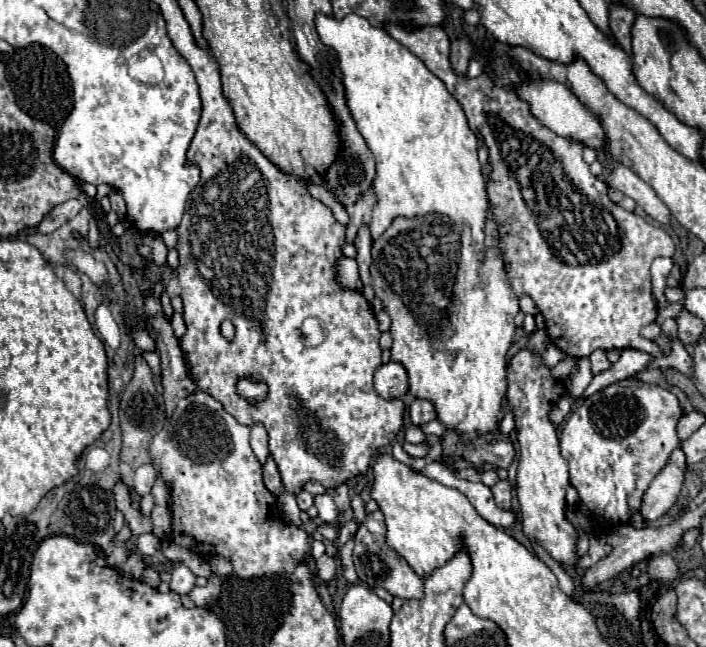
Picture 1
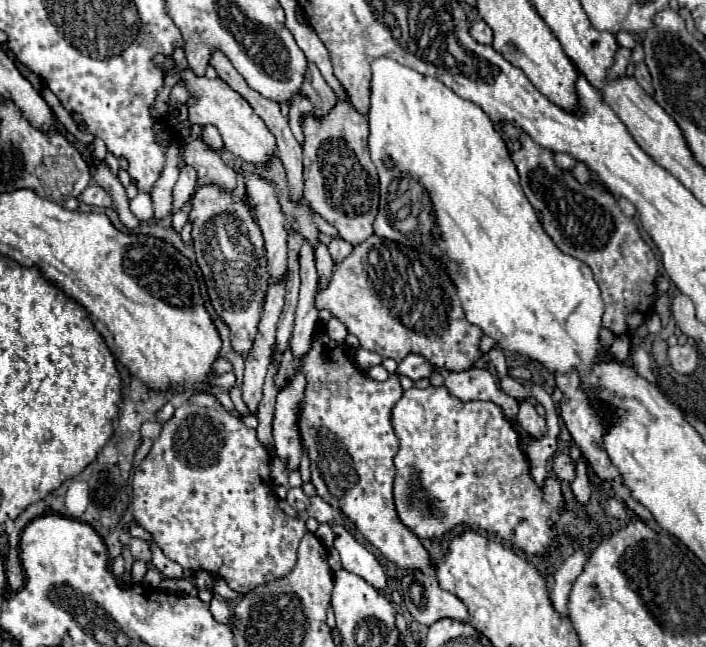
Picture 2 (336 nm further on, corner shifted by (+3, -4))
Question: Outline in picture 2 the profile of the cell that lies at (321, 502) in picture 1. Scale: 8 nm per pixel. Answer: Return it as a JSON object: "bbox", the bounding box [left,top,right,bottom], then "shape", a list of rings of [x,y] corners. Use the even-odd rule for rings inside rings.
{"bbox":[332,525,386,589],"shape":[[[332,525],[332,531],[336,535],[334,547],[340,553],[342,567],[346,571],[362,577],[376,589],[384,589],[386,575],[384,575],[384,569],[380,567],[380,563],[376,561],[376,557],[362,543],[358,543],[342,525]]]}

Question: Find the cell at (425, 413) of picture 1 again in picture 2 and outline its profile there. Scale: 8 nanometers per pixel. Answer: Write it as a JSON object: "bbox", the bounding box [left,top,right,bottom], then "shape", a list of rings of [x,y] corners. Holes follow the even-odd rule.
{"bbox":[444,367,518,423],"shape":[[[472,367],[462,373],[450,373],[444,379],[444,387],[448,389],[450,395],[460,399],[462,403],[466,401],[492,401],[496,403],[504,417],[510,423],[516,423],[516,413],[518,413],[518,401],[510,395],[506,395],[496,379],[484,369],[484,367]]]}

